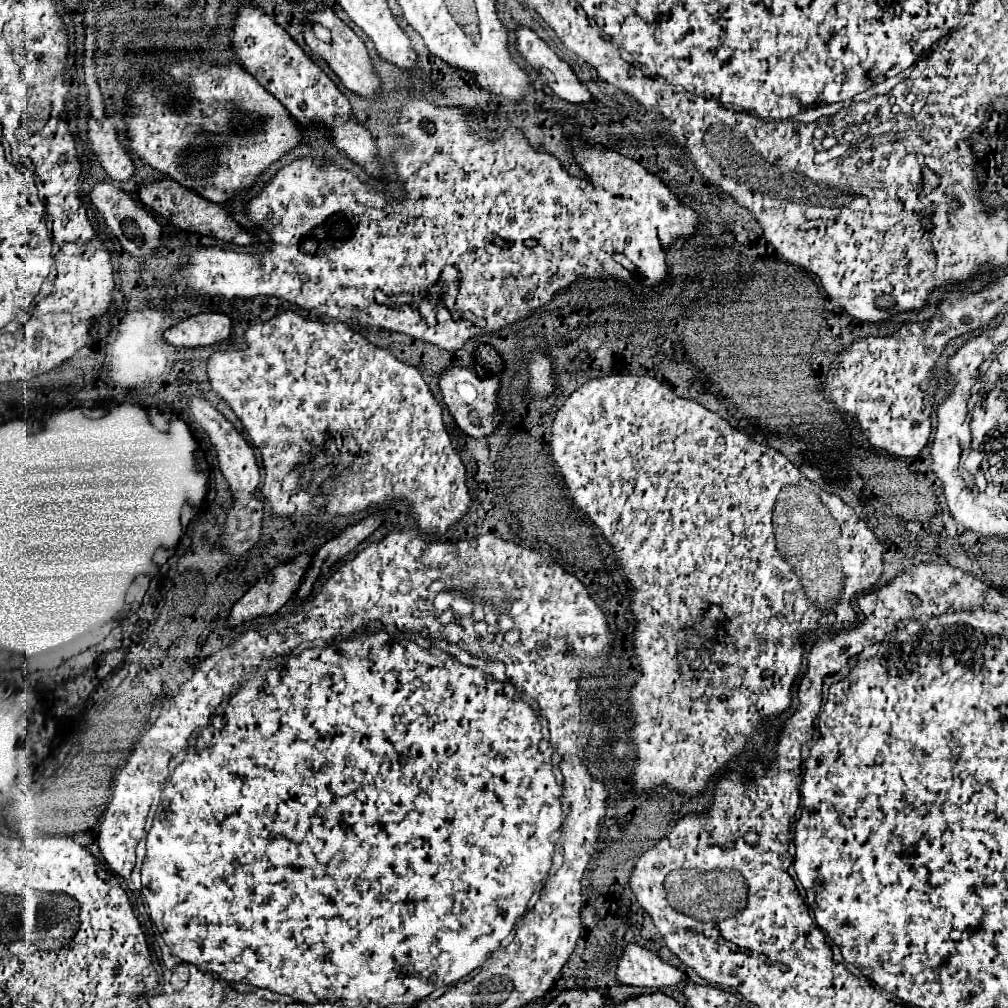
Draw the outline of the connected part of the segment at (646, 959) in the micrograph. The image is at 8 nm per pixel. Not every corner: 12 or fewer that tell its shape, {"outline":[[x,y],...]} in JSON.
{"outline":[[630,944],[618,960],[622,984],[676,988],[684,972]]}

